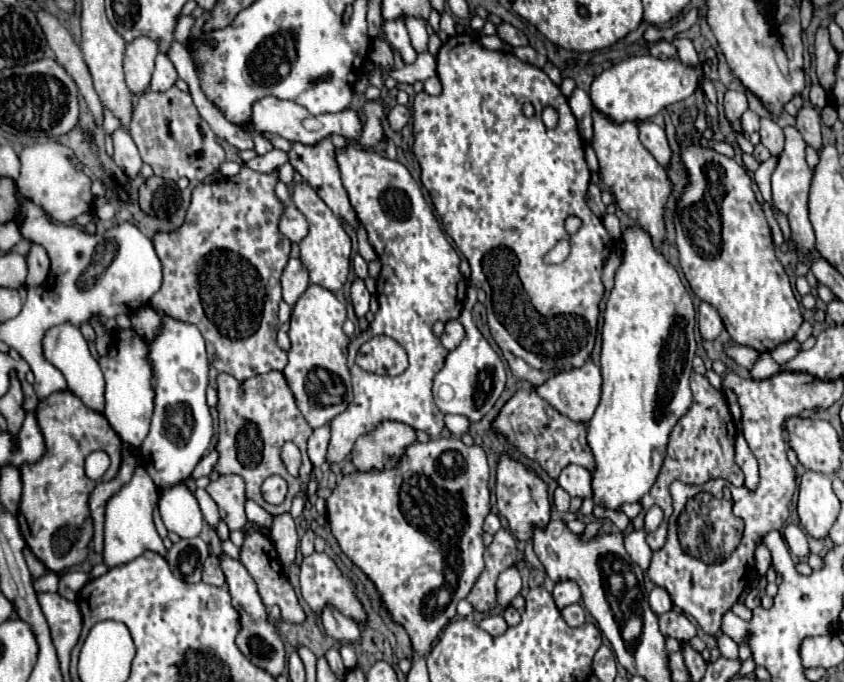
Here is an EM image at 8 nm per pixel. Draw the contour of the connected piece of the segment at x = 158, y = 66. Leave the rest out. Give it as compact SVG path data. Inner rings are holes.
M159 53L155 59L155 71L153 71L153 79L149 85L149 91L167 91L173 87L173 83L177 81L177 71L173 67L173 63L169 61L167 55Z

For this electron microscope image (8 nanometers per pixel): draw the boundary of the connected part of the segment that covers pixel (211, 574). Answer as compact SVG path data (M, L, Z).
M213 555L203 565L203 581L209 583L209 585L215 585L215 587L225 585L225 575L223 575L223 571L219 567L219 561Z

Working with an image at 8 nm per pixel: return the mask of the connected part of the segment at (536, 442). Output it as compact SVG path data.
M519 389L493 421L493 429L497 433L503 433L523 455L539 461L539 465L553 479L557 479L559 473L571 463L581 465L589 471L593 471L595 467L593 451L589 451L587 443L587 425L561 415L543 397L539 397L535 389Z

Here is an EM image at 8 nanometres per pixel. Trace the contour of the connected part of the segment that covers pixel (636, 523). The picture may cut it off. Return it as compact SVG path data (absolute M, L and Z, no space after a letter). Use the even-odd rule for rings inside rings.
M695 371L691 373L691 391L693 391L691 409L677 421L677 425L669 433L669 445L667 445L661 473L659 473L655 485L651 487L651 491L647 495L643 495L643 499L639 501L643 511L633 519L633 527L643 529L643 517L651 505L659 505L665 511L665 519L659 525L659 529L647 535L647 543L653 551L659 551L665 545L667 525L669 525L669 517L673 513L673 499L669 493L669 485L675 479L681 479L687 485L703 485L711 479L725 479L735 487L743 487L743 471L735 463L735 451L733 451L737 429L733 425L733 417L729 413L727 399L725 399L723 391L715 389L707 381L705 375L699 375Z

